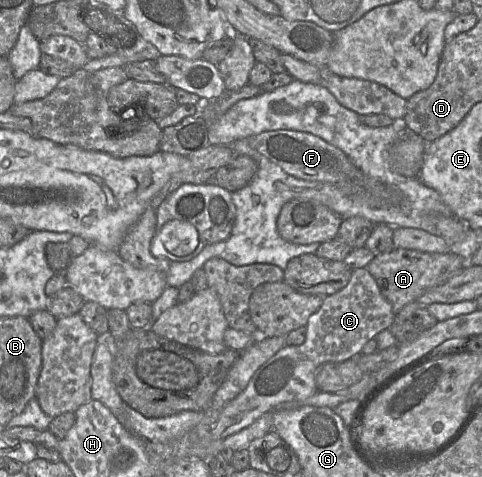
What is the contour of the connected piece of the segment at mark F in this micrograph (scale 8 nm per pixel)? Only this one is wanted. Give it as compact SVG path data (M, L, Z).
M274 130L253 135L247 140L252 148L288 174L304 180L330 183L355 202L375 209L388 209L399 207L406 201L396 186L364 174L342 150L313 134L295 130Z

